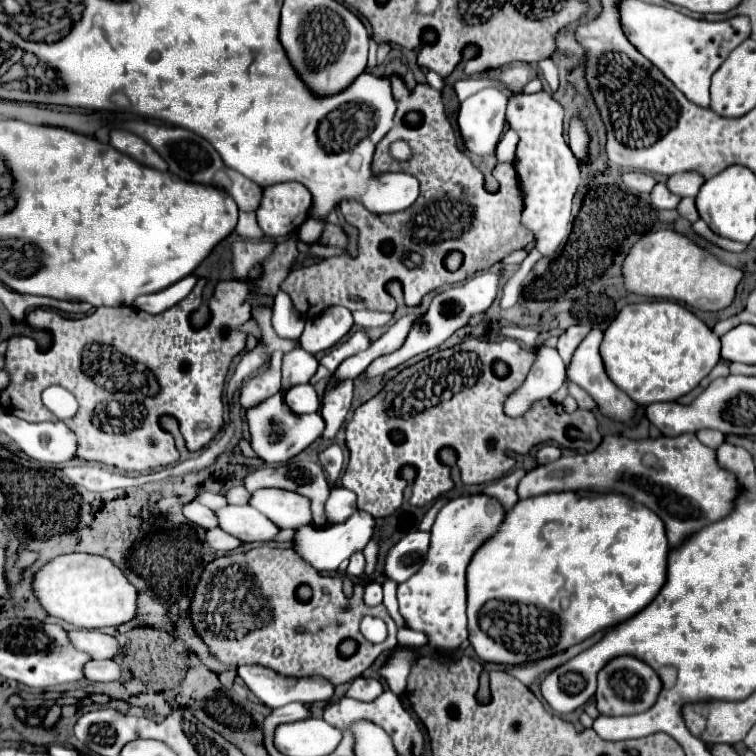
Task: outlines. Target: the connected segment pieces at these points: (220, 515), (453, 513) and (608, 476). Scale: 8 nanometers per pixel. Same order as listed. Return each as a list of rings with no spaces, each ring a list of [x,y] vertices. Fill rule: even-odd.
[[[225,505],[215,511],[219,527],[239,541],[271,541],[279,529],[249,505]]]
[[[469,495],[451,499],[437,515],[431,527],[431,545],[421,569],[399,583],[399,613],[405,625],[427,635],[427,645],[437,653],[453,653],[467,639],[465,617],[465,569],[477,547],[495,533],[503,521],[503,507],[487,495]]]
[[[693,433],[641,441],[607,435],[591,453],[561,457],[553,463],[537,465],[519,481],[517,487],[519,499],[553,491],[595,491],[625,495],[659,515],[659,519],[665,523],[669,545],[675,547],[687,535],[723,519],[733,507],[739,485],[733,473],[717,465],[715,451],[701,445]]]

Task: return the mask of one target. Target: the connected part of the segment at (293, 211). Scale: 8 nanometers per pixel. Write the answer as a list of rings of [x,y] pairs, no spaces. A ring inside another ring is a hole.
[[[275,183],[263,189],[257,207],[257,223],[267,237],[283,237],[301,227],[309,217],[313,199],[301,183]]]

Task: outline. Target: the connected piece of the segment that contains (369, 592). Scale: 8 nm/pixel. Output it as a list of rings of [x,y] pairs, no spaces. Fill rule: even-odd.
[[[373,581],[365,585],[365,593],[363,593],[363,601],[367,603],[367,607],[375,607],[383,603],[383,590],[380,583]]]

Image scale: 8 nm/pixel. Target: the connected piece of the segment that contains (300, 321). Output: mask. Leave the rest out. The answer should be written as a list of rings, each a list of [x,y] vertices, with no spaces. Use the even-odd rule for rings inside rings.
[[[279,291],[273,303],[273,329],[279,337],[299,339],[303,333],[306,320],[295,311],[287,293]]]

